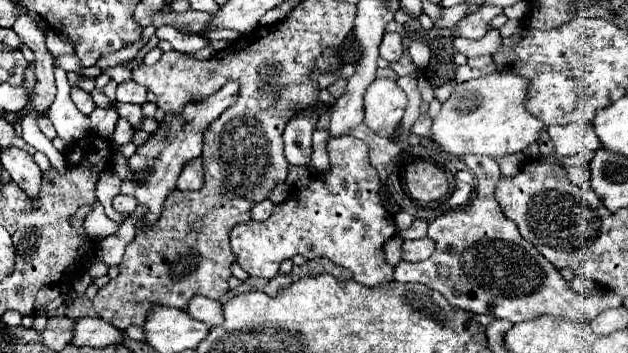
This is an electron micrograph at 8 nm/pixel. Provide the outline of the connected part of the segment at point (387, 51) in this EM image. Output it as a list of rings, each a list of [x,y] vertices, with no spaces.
[[[386,32],[380,44],[380,56],[388,62],[398,62],[402,56],[402,36],[396,32]]]

